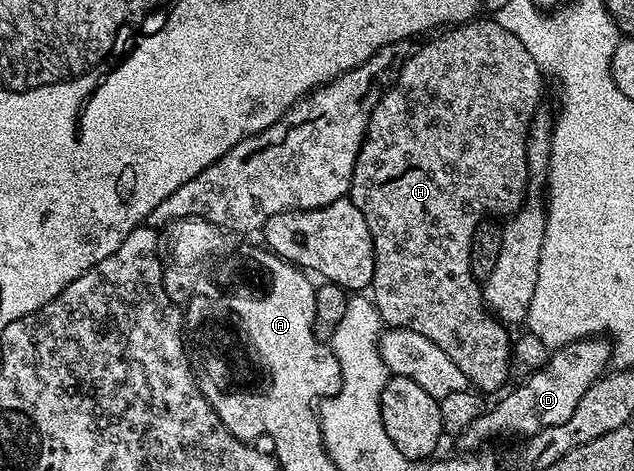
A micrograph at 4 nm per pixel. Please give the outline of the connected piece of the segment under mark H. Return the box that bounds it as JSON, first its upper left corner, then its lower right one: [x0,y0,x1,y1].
[349,18,545,394]

